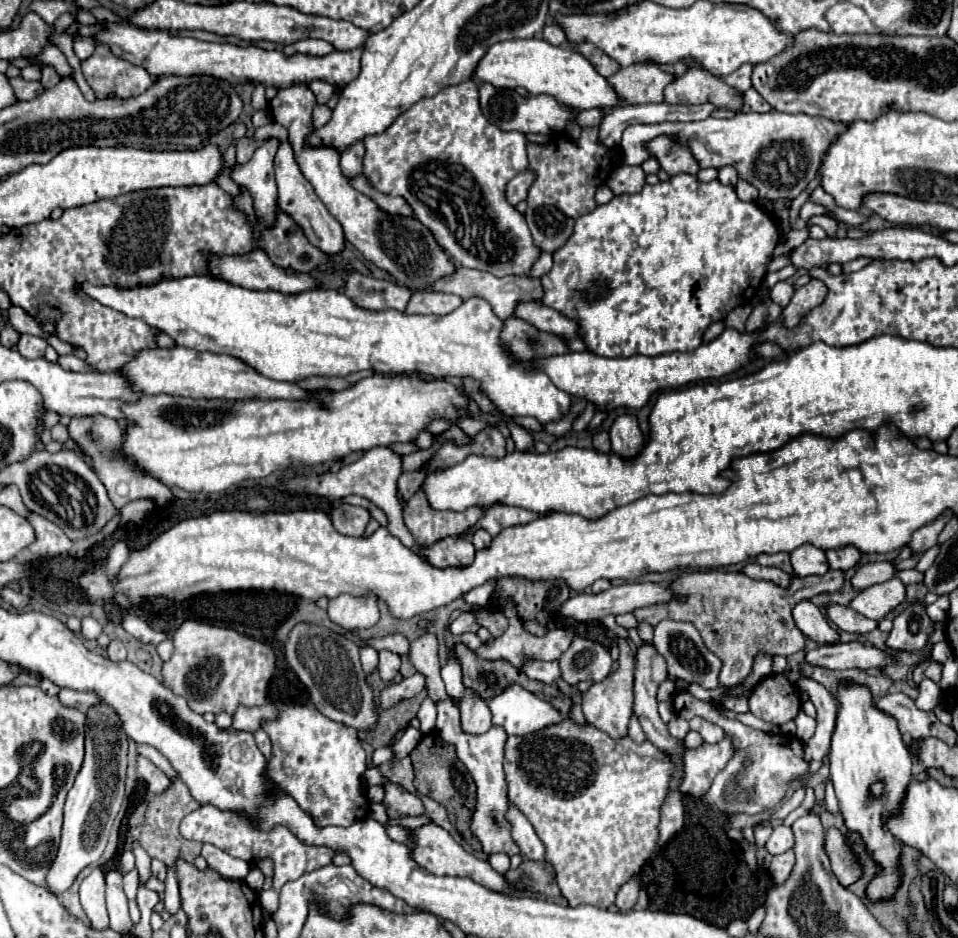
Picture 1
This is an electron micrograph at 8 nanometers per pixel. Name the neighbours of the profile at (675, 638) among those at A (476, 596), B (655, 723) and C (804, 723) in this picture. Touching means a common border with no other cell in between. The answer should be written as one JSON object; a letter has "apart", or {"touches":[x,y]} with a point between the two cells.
{"A":"apart","B":{"touches":[663,658]},"C":"apart"}

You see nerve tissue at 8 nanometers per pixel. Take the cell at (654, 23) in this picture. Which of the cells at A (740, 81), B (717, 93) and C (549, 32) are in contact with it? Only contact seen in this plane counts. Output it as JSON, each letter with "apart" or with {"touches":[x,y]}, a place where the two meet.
{"A":{"touches":[737,68]},"B":{"touches":[711,73]},"C":{"touches":[561,28]}}

